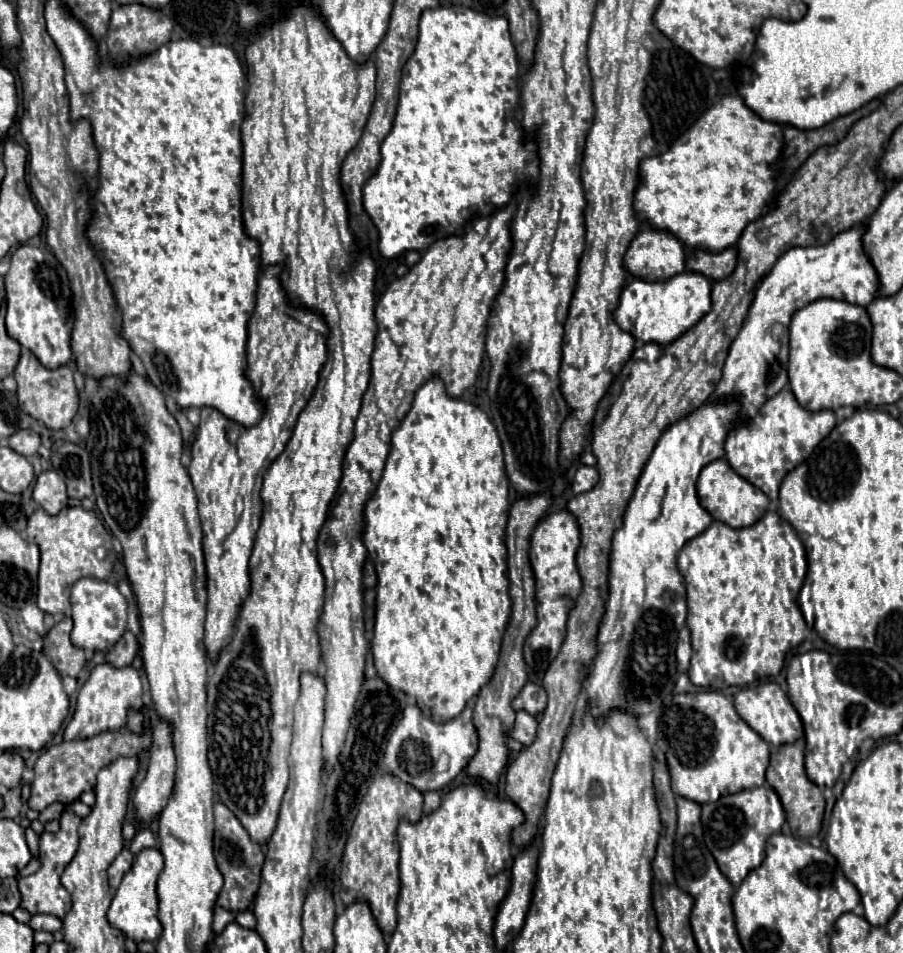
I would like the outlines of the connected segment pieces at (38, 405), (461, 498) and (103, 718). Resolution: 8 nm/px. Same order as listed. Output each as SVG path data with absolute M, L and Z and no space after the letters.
M23 348L13 376L19 386L17 396L19 396L19 406L23 412L27 412L35 420L43 422L49 430L61 430L71 424L73 416L79 410L79 390L75 386L73 370L69 366L61 366L57 370L47 370L45 366L41 366L41 362L29 350Z
M439 378L423 384L413 398L411 410L393 430L391 452L383 476L365 504L365 534L363 542L367 554L377 570L377 606L375 606L375 636L371 640L371 652L379 678L385 678L393 690L401 690L415 698L415 704L427 718L435 722L453 720L463 712L467 702L481 692L481 686L489 682L497 666L501 650L501 638L505 626L509 626L511 598L509 598L509 576L507 576L507 546L505 546L505 524L509 514L509 478L505 474L503 450L495 426L489 422L487 414L465 400L453 400L445 394L445 386Z
M103 662L91 670L89 680L79 690L77 708L73 720L65 728L65 740L91 738L103 730L121 730L127 724L129 710L143 708L143 680L133 666L115 668L109 662Z

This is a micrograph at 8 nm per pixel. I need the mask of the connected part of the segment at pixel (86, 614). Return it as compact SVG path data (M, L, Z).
M79 578L71 588L71 610L73 610L73 632L71 640L79 648L111 650L115 642L125 634L127 628L127 600L119 592L117 584L97 578Z

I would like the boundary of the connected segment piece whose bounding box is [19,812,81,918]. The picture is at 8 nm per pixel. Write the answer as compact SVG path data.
M63 812L61 814L61 828L57 834L49 834L49 832L43 832L39 836L39 862L41 862L41 868L27 876L27 878L21 878L19 880L19 892L21 892L21 908L27 910L29 914L53 914L57 918L63 918L69 910L71 910L71 896L69 892L61 886L59 878L65 870L65 866L71 862L71 858L75 856L77 852L77 844L79 844L79 836L77 836L77 828L81 824L81 818L73 812Z

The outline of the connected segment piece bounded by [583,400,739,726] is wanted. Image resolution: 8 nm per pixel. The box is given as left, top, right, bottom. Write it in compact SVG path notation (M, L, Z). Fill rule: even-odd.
M709 402L681 418L677 424L669 426L651 458L647 460L637 488L629 500L629 506L623 516L623 526L613 536L611 556L609 556L609 598L605 602L605 614L599 624L597 634L597 656L589 668L589 674L583 680L583 690L587 694L589 714L601 726L611 710L627 712L635 718L657 710L663 704L663 698L673 692L677 682L677 660L675 660L675 642L681 626L687 616L685 602L685 580L677 570L677 554L689 538L705 532L713 522L711 514L699 504L697 498L697 478L703 466L723 458L725 438L737 416L739 406L735 402Z

